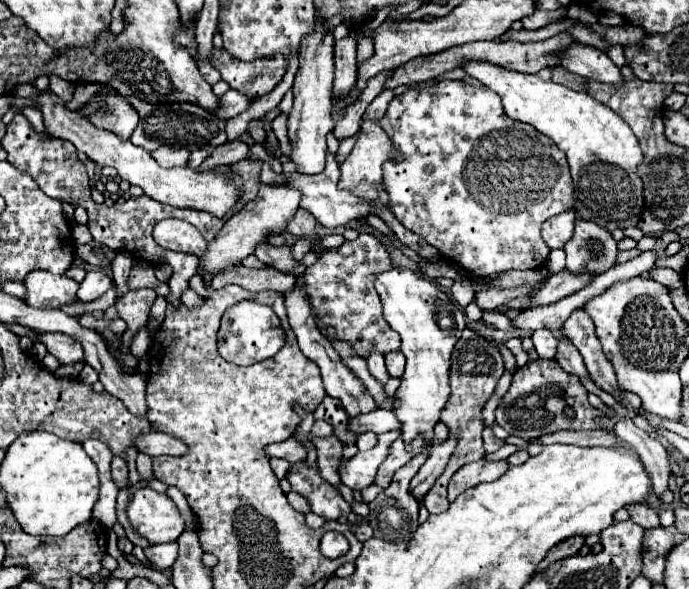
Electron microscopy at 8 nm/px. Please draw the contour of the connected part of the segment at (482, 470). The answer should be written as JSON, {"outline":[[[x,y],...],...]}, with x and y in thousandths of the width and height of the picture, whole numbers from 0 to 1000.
{"outline":[[[705,779],[673,789],[665,803],[656,806],[656,813],[650,820],[650,851],[656,854],[668,837],[673,837],[676,830],[685,830],[697,820],[720,817],[729,803],[734,803],[737,793],[740,793],[737,783],[705,783]]]}

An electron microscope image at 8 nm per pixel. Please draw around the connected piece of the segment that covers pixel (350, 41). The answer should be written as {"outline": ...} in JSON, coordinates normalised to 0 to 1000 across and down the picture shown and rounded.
{"outline":[[[499,63],[485,73],[485,107],[488,107],[488,131],[485,131],[485,171],[508,158],[517,144],[517,104],[518,66]]]}

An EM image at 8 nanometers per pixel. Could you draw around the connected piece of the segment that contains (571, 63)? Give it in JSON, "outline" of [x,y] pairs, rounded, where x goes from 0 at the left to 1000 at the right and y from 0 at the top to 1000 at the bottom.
{"outline":[[[839,73],[839,80],[827,80],[827,87],[816,93],[813,110],[830,121],[833,127],[842,127],[851,134],[888,141],[888,144],[903,141],[900,117],[885,104],[885,97],[877,87],[856,80],[856,76]]]}

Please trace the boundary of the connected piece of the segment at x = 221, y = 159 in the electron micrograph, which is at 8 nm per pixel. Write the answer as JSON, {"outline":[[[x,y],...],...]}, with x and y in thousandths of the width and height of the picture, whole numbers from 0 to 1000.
{"outline":[[[334,239],[334,243],[313,250],[284,290],[305,290],[305,284],[319,284],[322,277],[337,280],[337,277],[354,270],[354,263],[357,263],[357,246],[351,239]]]}

